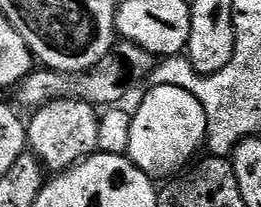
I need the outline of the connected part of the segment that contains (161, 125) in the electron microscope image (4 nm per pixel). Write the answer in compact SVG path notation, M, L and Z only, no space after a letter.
M158 85L148 90L137 110L133 111L126 154L148 178L166 180L181 173L193 161L192 156L205 145L206 114L197 98L185 89Z

